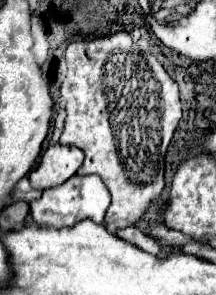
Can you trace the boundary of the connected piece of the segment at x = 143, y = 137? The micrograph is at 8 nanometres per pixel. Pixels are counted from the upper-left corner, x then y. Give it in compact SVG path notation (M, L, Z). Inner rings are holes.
M116 32L106 38L78 40L68 44L66 64L68 74L60 86L60 94L66 98L66 122L60 144L78 146L86 154L78 174L98 174L112 194L112 204L104 216L106 228L116 232L136 226L164 190L164 156L182 118L178 84L168 76L156 56L142 56L140 46L128 32ZM144 68L154 68L156 74L142 74Z

